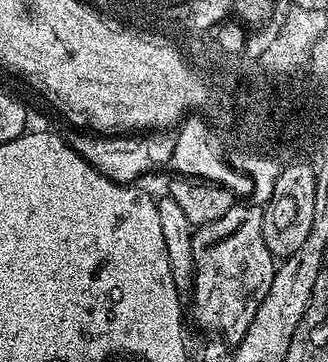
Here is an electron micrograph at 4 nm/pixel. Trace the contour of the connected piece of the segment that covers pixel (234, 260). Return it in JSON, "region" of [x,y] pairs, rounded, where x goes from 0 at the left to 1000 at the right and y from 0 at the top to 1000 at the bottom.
{"region":[[[723,564],[701,575],[701,586],[689,586],[689,597],[671,599],[668,608],[640,608],[640,619],[625,624],[595,627],[585,671],[591,674],[591,751],[585,754],[585,798],[579,820],[585,820],[585,856],[579,845],[579,867],[598,876],[598,890],[622,912],[637,912],[637,925],[662,934],[680,934],[698,950],[723,950],[747,928],[762,895],[771,892],[774,873],[784,870],[787,851],[799,843],[799,829],[808,826],[811,812],[823,807],[823,785],[835,776],[841,743],[848,738],[845,715],[832,713],[823,685],[811,685],[811,663],[799,663],[799,608],[805,605],[805,583],[790,566]]]}

